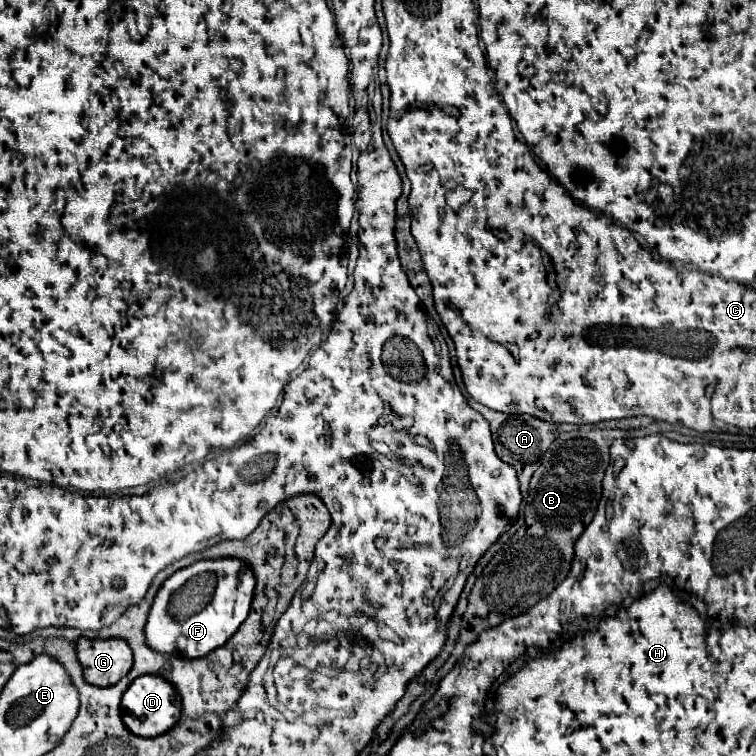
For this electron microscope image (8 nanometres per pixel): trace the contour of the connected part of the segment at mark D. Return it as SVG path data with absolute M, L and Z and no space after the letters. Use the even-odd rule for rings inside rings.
M157 675L137 677L123 693L121 719L125 727L137 737L157 737L161 733L167 733L179 721L179 715L181 715L181 699L173 689L173 685L167 683L163 677Z

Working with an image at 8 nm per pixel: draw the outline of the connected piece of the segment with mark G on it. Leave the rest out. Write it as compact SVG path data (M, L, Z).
M85 639L75 645L83 677L89 685L109 687L125 677L133 667L133 653L121 639Z

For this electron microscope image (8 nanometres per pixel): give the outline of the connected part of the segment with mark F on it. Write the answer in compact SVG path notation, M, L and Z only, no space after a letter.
M207 559L207 561L197 561L185 569L179 569L169 579L165 579L165 583L161 585L161 589L153 599L145 623L145 643L149 643L149 647L153 647L157 653L163 655L177 653L185 659L205 657L217 647L225 645L227 639L231 639L233 633L239 629L239 625L247 619L253 601L253 591L255 591L255 575L249 569L249 565L243 563L241 559Z

